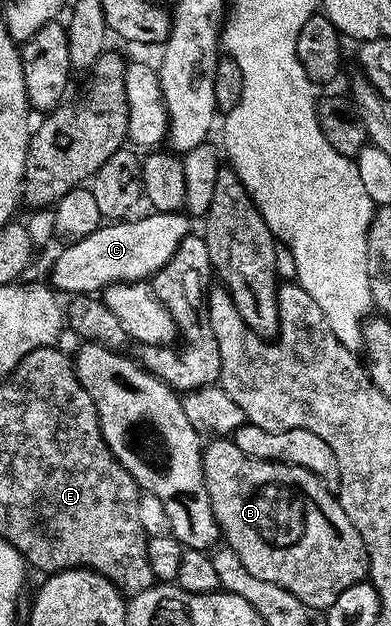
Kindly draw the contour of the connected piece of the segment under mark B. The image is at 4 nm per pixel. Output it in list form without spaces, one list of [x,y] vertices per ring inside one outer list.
[[[216,438],[211,442],[213,444],[209,448],[207,445],[203,449],[202,455],[204,458],[204,481],[210,494],[212,509],[220,524],[223,537],[226,539],[227,547],[232,548],[234,554],[238,554],[238,558],[242,558],[242,566],[246,566],[246,570],[250,570],[250,574],[254,574],[266,582],[274,582],[278,586],[282,586],[282,590],[290,590],[290,594],[294,594],[294,598],[302,601],[309,610],[328,609],[336,601],[338,594],[342,594],[342,590],[361,583],[369,575],[368,547],[364,544],[362,534],[356,529],[354,522],[350,522],[346,510],[342,510],[333,489],[325,484],[319,476],[315,476],[313,472],[302,466],[279,464],[277,460],[260,460],[256,456],[249,456],[247,452],[238,450],[235,439],[232,438]]]

